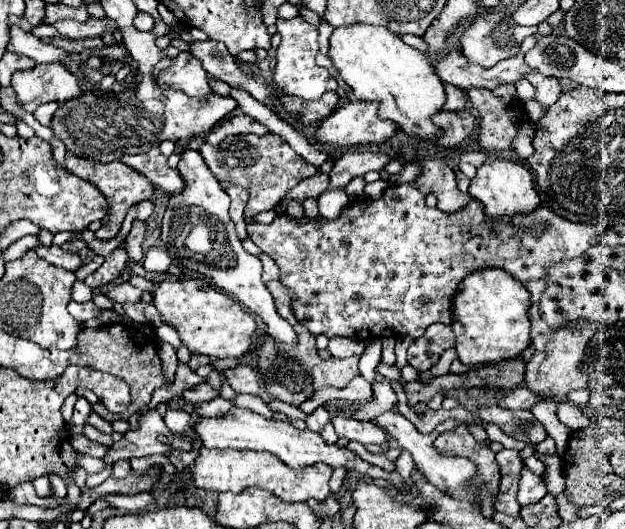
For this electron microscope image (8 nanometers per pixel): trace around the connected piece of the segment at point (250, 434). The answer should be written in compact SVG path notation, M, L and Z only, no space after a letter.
M231 407L227 415L223 417L213 417L213 419L199 419L197 423L193 423L193 431L197 433L197 437L203 441L205 447L212 449L251 449L251 451L267 451L277 455L287 467L291 469L303 469L303 467L313 467L315 463L325 463L331 469L335 467L343 467L347 471L355 471L359 475L369 475L371 479L385 479L391 481L399 491L409 493L409 487L405 485L405 481L401 479L399 473L387 473L379 467L369 465L367 461L363 461L361 457L357 457L353 451L349 451L347 447L337 447L337 445L327 445L323 441L323 437L319 433L311 433L311 431L299 431L289 423L283 421L273 421L273 419L265 419L249 409L239 409L239 407Z

